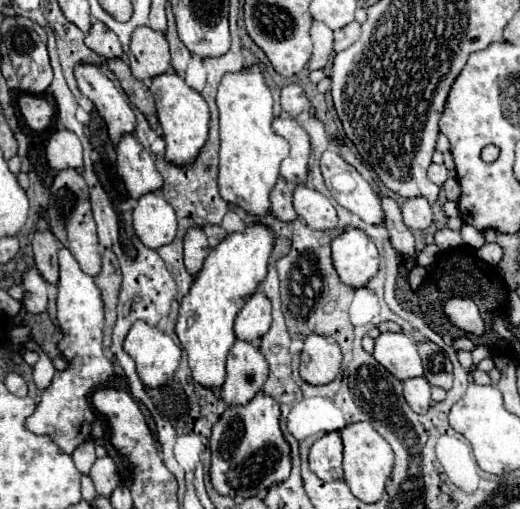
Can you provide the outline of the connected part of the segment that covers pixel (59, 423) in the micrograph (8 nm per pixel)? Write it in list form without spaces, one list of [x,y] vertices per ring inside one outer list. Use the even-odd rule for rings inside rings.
[[[60,248],[60,280],[58,280],[58,326],[62,330],[62,340],[58,342],[58,350],[68,360],[68,368],[54,374],[50,386],[42,392],[42,398],[32,416],[24,422],[24,428],[38,436],[48,436],[56,440],[58,448],[64,454],[72,454],[76,446],[86,442],[92,432],[92,424],[96,414],[90,406],[90,394],[96,386],[104,384],[112,376],[112,362],[102,352],[102,326],[104,326],[104,304],[98,286],[92,276],[84,274],[68,252],[68,248]]]

